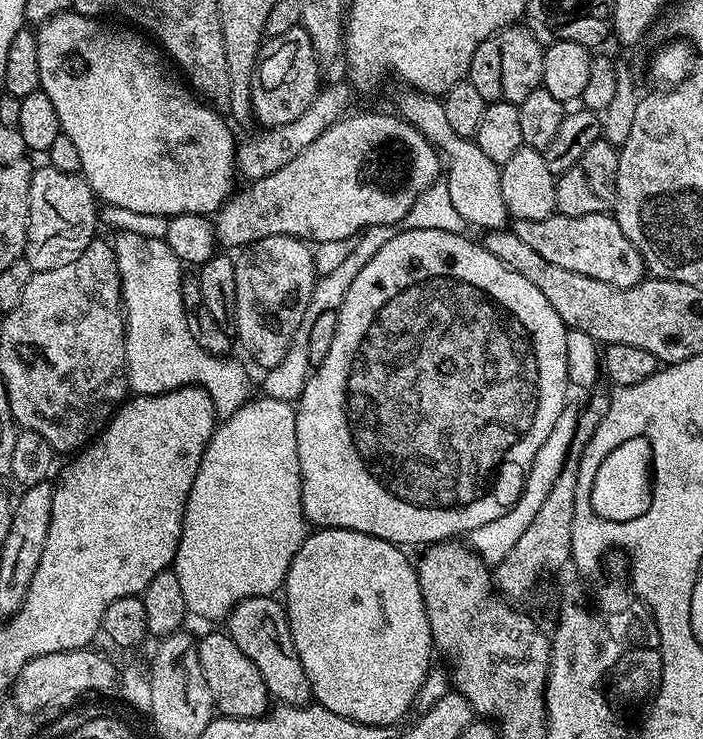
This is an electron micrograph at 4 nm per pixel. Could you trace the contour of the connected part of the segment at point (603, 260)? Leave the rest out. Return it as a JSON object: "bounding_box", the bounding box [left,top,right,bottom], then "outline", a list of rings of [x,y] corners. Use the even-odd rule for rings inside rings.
{"bounding_box":[510,212,645,288],"outline":[[[607,212],[581,216],[553,214],[541,220],[513,219],[510,231],[518,234],[518,238],[522,238],[530,250],[562,266],[562,270],[574,270],[574,274],[586,274],[586,278],[598,278],[598,282],[619,288],[629,288],[645,279],[644,260],[634,242],[622,234],[622,226],[618,226],[615,215]]]}

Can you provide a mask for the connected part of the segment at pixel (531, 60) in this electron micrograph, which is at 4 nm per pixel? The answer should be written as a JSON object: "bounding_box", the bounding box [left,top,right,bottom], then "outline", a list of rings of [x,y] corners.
{"bounding_box":[467,27,545,105],"outline":[[[527,27],[502,28],[486,38],[478,50],[474,50],[474,58],[468,67],[467,83],[472,84],[487,103],[510,102],[520,105],[526,94],[542,85],[544,49],[545,45],[534,39]]]}

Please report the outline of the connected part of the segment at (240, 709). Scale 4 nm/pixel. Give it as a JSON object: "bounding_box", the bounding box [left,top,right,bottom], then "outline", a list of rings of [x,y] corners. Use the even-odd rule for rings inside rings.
{"bounding_box":[196,631,270,720],"outline":[[[227,631],[208,632],[199,637],[196,645],[198,662],[202,662],[202,674],[210,685],[210,694],[216,703],[216,712],[221,716],[236,716],[239,720],[258,718],[269,711],[270,697],[258,666],[238,650],[238,646],[229,638]]]}

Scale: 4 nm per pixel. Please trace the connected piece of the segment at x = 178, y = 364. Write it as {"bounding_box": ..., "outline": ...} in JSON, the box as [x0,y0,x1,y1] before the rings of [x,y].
{"bounding_box":[111,231,250,417],"outline":[[[117,231],[115,233],[116,240],[111,241],[112,249],[116,255],[118,262],[118,274],[120,275],[120,298],[124,306],[124,337],[126,338],[126,362],[128,363],[128,386],[129,389],[137,396],[157,396],[160,392],[173,392],[176,388],[187,388],[195,386],[204,388],[210,394],[210,398],[214,402],[217,413],[221,417],[233,416],[236,411],[244,404],[248,403],[250,393],[248,393],[248,372],[236,360],[230,360],[227,355],[216,355],[208,353],[206,350],[198,346],[194,342],[193,335],[190,334],[187,320],[189,312],[184,308],[182,302],[182,282],[184,281],[186,272],[182,267],[180,259],[174,254],[174,250],[170,250],[170,246],[164,239],[148,238],[143,234]]]}

